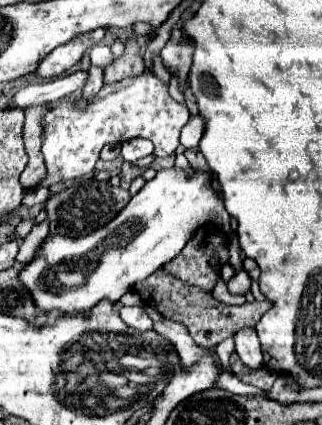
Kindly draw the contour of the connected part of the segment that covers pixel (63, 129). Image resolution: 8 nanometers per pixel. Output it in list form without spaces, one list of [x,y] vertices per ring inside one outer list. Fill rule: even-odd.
[[[145,70],[137,78],[125,78],[113,86],[101,90],[115,90],[103,98],[87,102],[83,98],[61,98],[55,102],[43,118],[43,158],[45,178],[39,182],[43,188],[51,188],[63,180],[81,178],[95,170],[99,152],[105,144],[123,144],[133,138],[147,138],[155,144],[157,156],[171,156],[179,146],[179,132],[189,120],[185,104],[175,102],[169,96],[169,88],[153,74]]]

